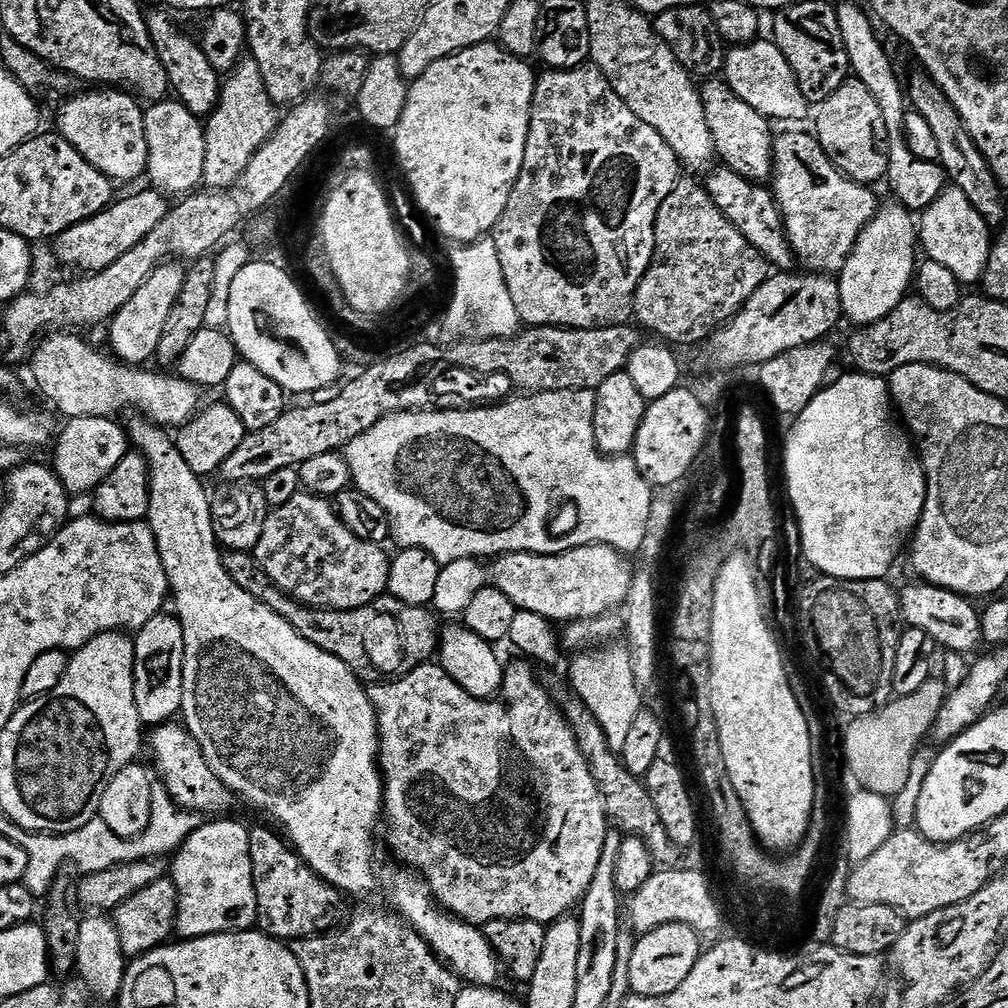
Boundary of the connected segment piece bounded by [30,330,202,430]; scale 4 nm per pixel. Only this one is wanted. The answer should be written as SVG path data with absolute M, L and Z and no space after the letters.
M72 330L49 331L35 345L30 356L32 376L41 394L64 418L116 418L119 412L133 408L143 419L151 420L165 430L176 430L200 411L202 392L199 387L176 374L165 374L160 370L144 372L148 370L117 362L111 355L103 356L98 349L91 348L80 336L83 335Z

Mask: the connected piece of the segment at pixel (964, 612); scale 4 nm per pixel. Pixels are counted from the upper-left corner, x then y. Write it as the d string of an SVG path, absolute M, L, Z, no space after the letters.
M915 582L899 591L900 615L907 627L920 629L935 645L944 646L945 651L965 654L982 642L981 615L967 597L960 596L948 588L934 587L927 582Z

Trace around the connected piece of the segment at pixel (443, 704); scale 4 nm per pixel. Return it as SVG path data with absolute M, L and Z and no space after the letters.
M429 662L420 664L414 670L410 670L410 674L400 677L392 682L396 685L396 700L376 700L376 705L373 706L376 711L376 725L380 731L380 754L378 763L382 773L383 790L384 790L384 811L386 824L392 829L388 832L388 840L393 844L392 852L401 860L401 865L407 866L409 869L415 870L427 884L429 891L436 897L437 904L444 909L445 912L452 913L457 920L464 920L468 924L483 926L494 922L495 920L529 920L530 922L538 922L545 926L553 924L556 920L561 920L566 915L569 915L579 905L594 879L594 872L598 867L599 858L602 856L603 843L606 842L606 836L610 829L610 819L605 809L605 797L601 795L599 786L595 784L594 775L591 774L591 766L588 760L579 750L578 742L576 741L576 733L573 732L572 725L564 720L564 714L559 707L552 704L552 696L546 689L540 685L540 680L536 677L536 672L531 663L522 662L524 664L508 664L504 670L504 685L500 688L500 695L491 700L479 700L470 694L466 694L466 690L462 690L462 686L458 686L458 682L454 682L454 678L450 678L450 674L446 674L446 670L441 668L439 663Z

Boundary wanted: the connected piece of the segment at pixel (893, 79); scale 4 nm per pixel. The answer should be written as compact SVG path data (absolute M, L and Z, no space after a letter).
M850 2L835 7L838 14L838 28L842 32L842 40L846 45L849 69L855 79L860 80L870 90L870 94L873 94L874 100L878 103L879 110L882 111L888 138L886 184L889 184L895 195L893 197L904 208L911 212L923 212L944 192L948 179L944 168L938 162L922 160L910 150L904 134L908 100L903 83L898 80L892 60L872 26L871 17L862 6L861 8Z

